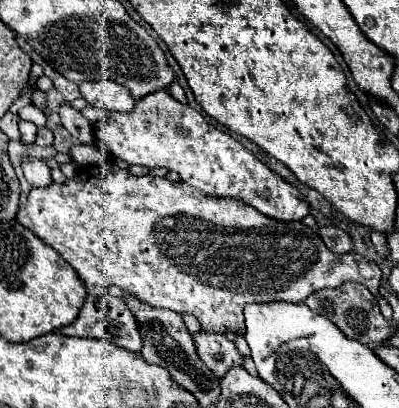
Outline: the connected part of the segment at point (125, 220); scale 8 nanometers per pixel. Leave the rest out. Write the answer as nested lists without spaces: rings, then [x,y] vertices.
[[[97,163],[97,165],[87,165],[83,167],[75,179],[65,181],[63,185],[53,183],[51,187],[33,187],[29,191],[29,199],[27,205],[23,209],[19,209],[17,213],[17,221],[25,227],[29,227],[33,233],[37,233],[37,237],[41,237],[41,241],[45,241],[49,247],[53,247],[77,273],[77,277],[83,281],[85,289],[91,295],[105,295],[107,289],[111,285],[121,287],[123,291],[141,297],[141,301],[147,301],[153,307],[165,307],[165,309],[173,309],[177,313],[193,313],[201,327],[205,331],[215,331],[215,333],[225,333],[225,331],[233,331],[243,335],[243,307],[247,303],[269,303],[269,301],[289,301],[289,303],[301,303],[309,297],[309,293],[317,291],[317,289],[337,289],[341,287],[341,283],[345,281],[357,281],[369,287],[369,291],[379,297],[379,281],[381,281],[381,269],[375,261],[369,261],[359,255],[359,253],[343,253],[343,255],[335,255],[333,251],[329,251],[325,247],[325,243],[321,241],[321,237],[315,233],[315,229],[303,225],[301,221],[275,221],[263,213],[259,213],[257,209],[253,209],[251,205],[233,199],[233,197],[209,197],[197,189],[193,189],[191,185],[185,185],[183,181],[179,183],[171,183],[165,177],[151,177],[151,175],[143,175],[143,177],[135,177],[131,175],[127,169],[117,167],[115,163]]]

